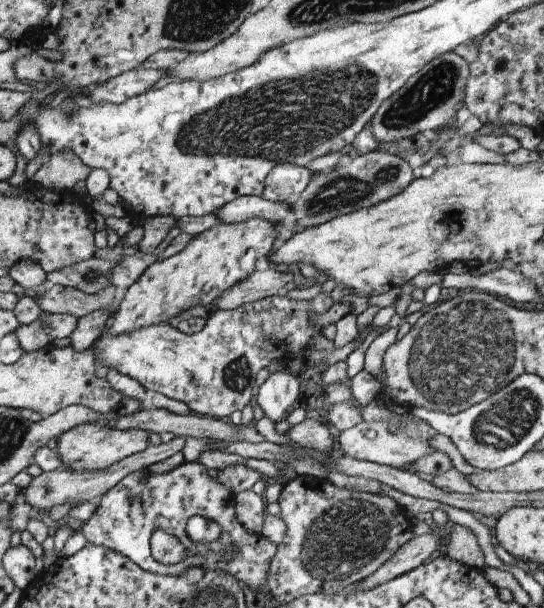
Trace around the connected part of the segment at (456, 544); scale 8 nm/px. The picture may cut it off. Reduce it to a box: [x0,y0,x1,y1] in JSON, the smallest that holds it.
[448,524,484,568]

